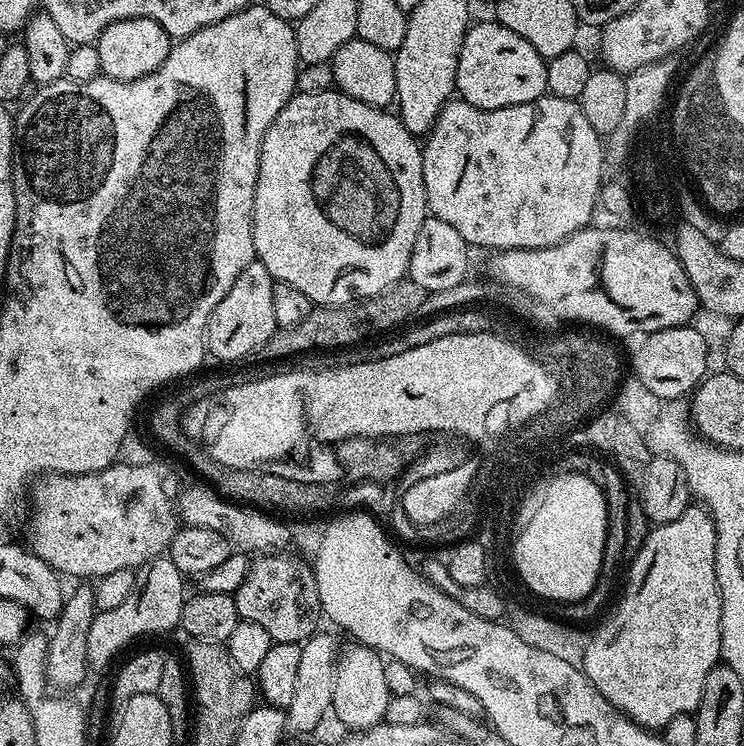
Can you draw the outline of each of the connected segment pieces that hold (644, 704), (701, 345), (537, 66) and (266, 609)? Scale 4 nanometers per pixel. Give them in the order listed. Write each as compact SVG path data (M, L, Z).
M689 506L683 514L679 516L674 522L666 522L665 524L657 524L649 531L646 542L642 546L642 550L638 550L631 557L632 569L628 572L628 585L624 588L624 597L620 601L615 601L616 609L613 610L612 616L605 615L603 617L604 625L597 630L596 633L591 633L589 642L584 646L584 654L582 657L582 671L592 685L598 690L598 694L602 694L602 698L606 698L606 702L610 702L616 709L623 712L628 719L640 725L641 728L649 730L663 730L670 722L670 718L678 718L678 714L686 714L687 712L695 713L696 709L700 707L702 702L702 690L706 686L706 674L710 674L710 670L716 667L718 661L721 659L720 654L720 639L722 638L722 598L720 597L720 587L718 586L718 578L716 577L716 524L712 521L712 515L708 513L707 508L703 506Z
M693 326L667 328L645 335L640 349L632 356L634 376L661 402L676 402L679 396L687 397L696 391L700 381L709 375L708 340Z
M489 18L485 24L473 23L464 36L462 50L458 54L456 92L459 99L482 110L534 102L548 92L547 69L544 57L534 50L534 46L530 46L530 42L526 42L526 38L514 34L514 30L506 30L506 26Z
M260 554L252 560L250 570L246 574L246 582L238 586L234 594L240 619L258 622L266 634L270 634L273 642L278 644L303 644L310 636L317 634L322 613L320 611L320 599L318 598L318 582L313 565L296 556L289 554Z

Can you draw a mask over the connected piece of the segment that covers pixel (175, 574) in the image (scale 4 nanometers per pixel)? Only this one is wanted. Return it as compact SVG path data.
M167 555L157 556L155 560L148 561L145 567L136 572L134 594L130 594L130 598L126 598L126 602L122 602L122 606L96 613L94 622L90 626L90 638L86 638L89 665L93 669L104 668L131 640L136 640L139 636L148 636L151 632L168 632L172 627L175 629L182 618L186 599L184 583L186 583L184 573L178 570L178 566L174 566L174 562L169 560Z

